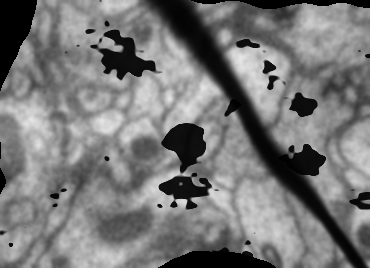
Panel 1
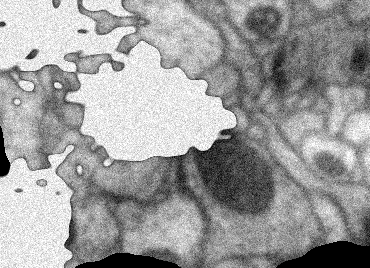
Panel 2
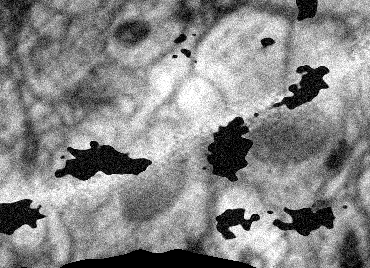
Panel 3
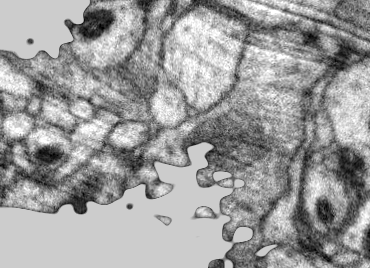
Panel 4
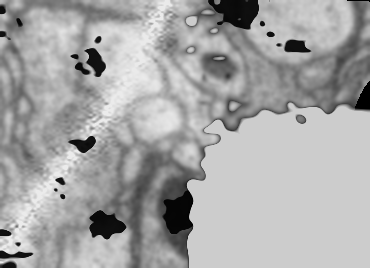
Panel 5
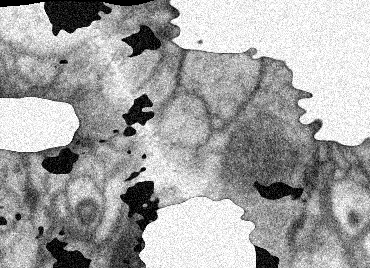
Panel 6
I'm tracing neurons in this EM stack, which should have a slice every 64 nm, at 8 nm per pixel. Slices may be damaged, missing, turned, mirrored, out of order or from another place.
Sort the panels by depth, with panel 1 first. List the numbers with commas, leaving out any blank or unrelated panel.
1, 4, 6, 3, 5, 2

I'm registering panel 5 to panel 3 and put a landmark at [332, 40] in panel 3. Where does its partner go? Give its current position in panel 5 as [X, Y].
[34, 32]

